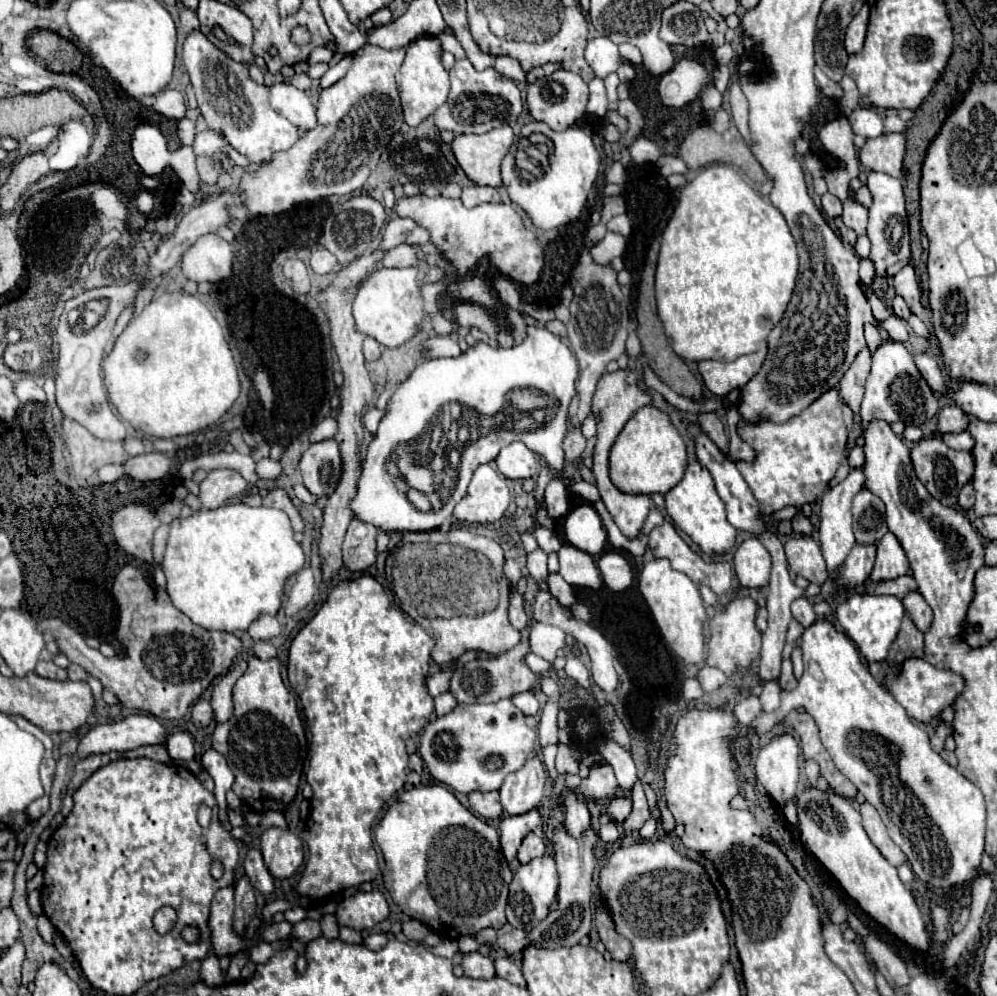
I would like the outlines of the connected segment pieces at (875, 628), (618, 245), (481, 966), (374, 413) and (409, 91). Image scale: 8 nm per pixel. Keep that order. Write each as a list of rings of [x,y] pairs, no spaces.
[[[852,594],[836,608],[836,618],[842,626],[842,630],[854,640],[860,654],[868,664],[872,662],[884,662],[888,658],[888,652],[892,648],[892,642],[898,636],[902,618],[904,618],[904,606],[894,596],[872,596],[872,594]]]
[[[608,232],[594,248],[592,248],[592,258],[598,264],[612,262],[616,256],[622,256],[626,250],[626,238],[616,232]]]
[[[480,952],[464,954],[464,958],[462,958],[462,968],[464,968],[464,974],[466,974],[468,978],[484,978],[484,980],[490,980],[490,978],[496,976],[492,958],[482,956]]]
[[[372,406],[372,408],[368,408],[368,410],[364,412],[362,422],[364,422],[364,428],[366,428],[370,434],[376,434],[376,428],[378,428],[380,420],[384,418],[384,412],[386,412],[386,410],[380,410],[380,408],[376,408],[376,406]]]
[[[420,36],[420,38],[412,40],[408,46],[404,64],[396,76],[396,82],[400,86],[400,96],[402,96],[404,120],[412,128],[418,126],[422,120],[426,120],[428,116],[432,116],[434,110],[440,108],[440,104],[444,104],[444,100],[448,98],[450,82],[448,82],[448,72],[444,70],[442,62],[440,62],[440,52],[442,52],[442,46],[434,38]]]

